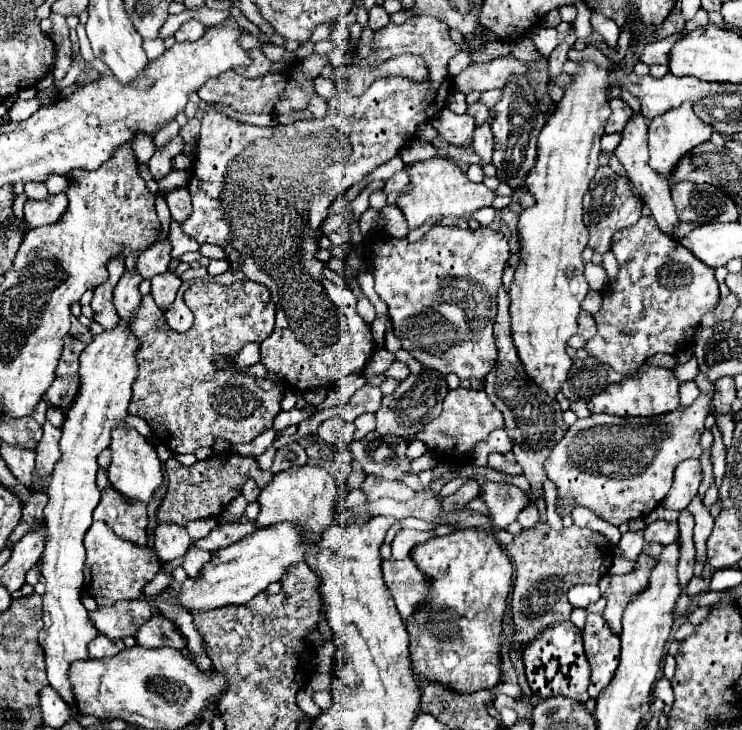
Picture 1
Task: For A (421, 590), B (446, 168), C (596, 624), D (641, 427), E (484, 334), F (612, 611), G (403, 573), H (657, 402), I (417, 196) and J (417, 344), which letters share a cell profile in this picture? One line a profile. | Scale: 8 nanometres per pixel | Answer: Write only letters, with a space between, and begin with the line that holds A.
A G
B I
C
D
E J
F
H

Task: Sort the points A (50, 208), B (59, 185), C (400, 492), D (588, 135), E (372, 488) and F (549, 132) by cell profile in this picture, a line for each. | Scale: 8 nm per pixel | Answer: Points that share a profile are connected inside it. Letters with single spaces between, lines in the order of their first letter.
A
B
C E
D F

